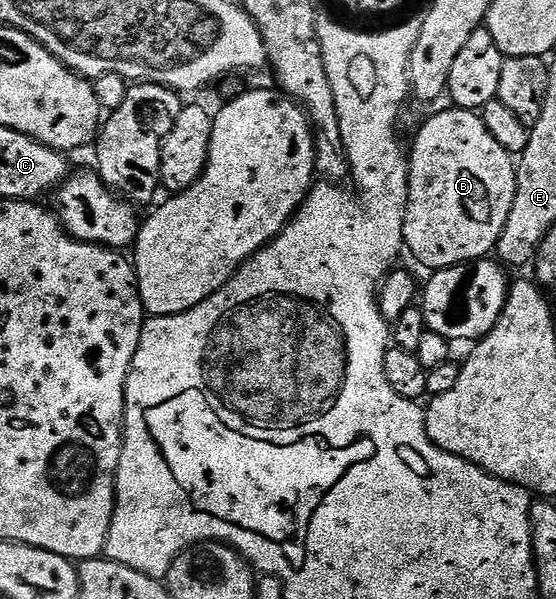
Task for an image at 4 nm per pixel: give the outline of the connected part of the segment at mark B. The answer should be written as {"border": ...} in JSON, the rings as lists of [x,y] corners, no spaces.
{"border":[[[448,107],[448,112],[439,112],[431,116],[419,128],[415,141],[409,144],[409,198],[407,199],[407,213],[403,219],[403,242],[406,251],[412,252],[427,270],[438,270],[440,268],[452,268],[454,264],[471,264],[476,260],[490,257],[496,251],[496,244],[501,238],[502,231],[506,228],[510,211],[513,210],[515,196],[515,174],[517,171],[516,161],[512,153],[507,152],[501,142],[485,126],[482,115],[478,111],[466,108]]]}

